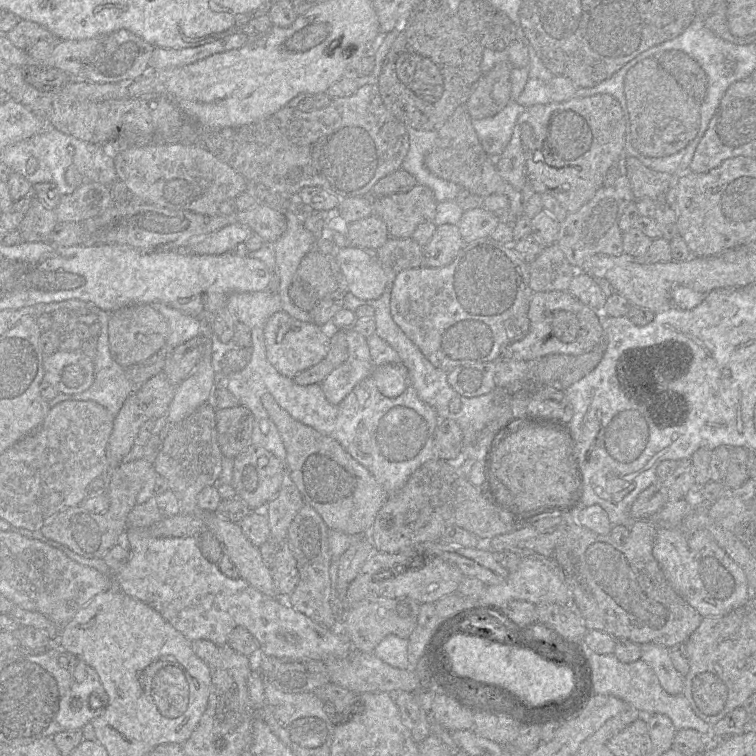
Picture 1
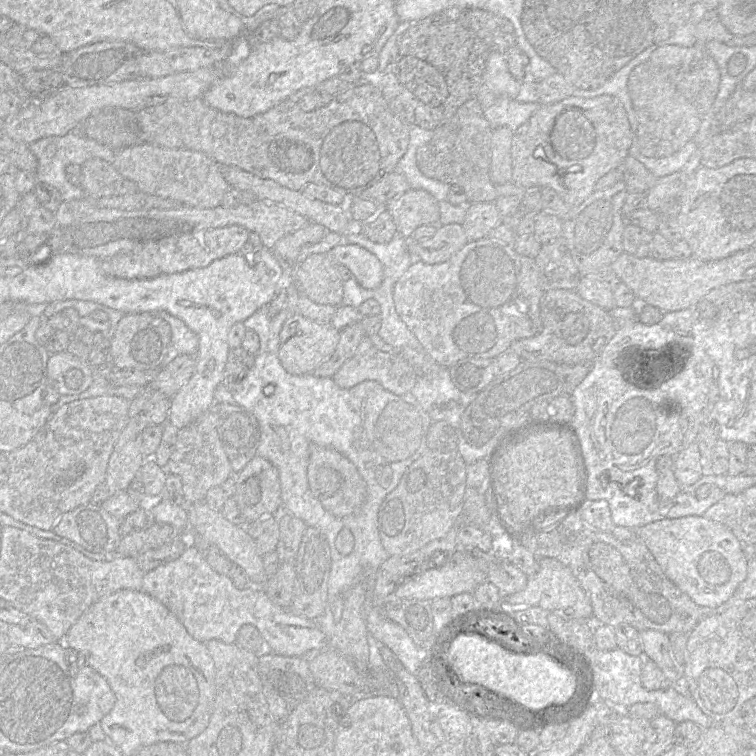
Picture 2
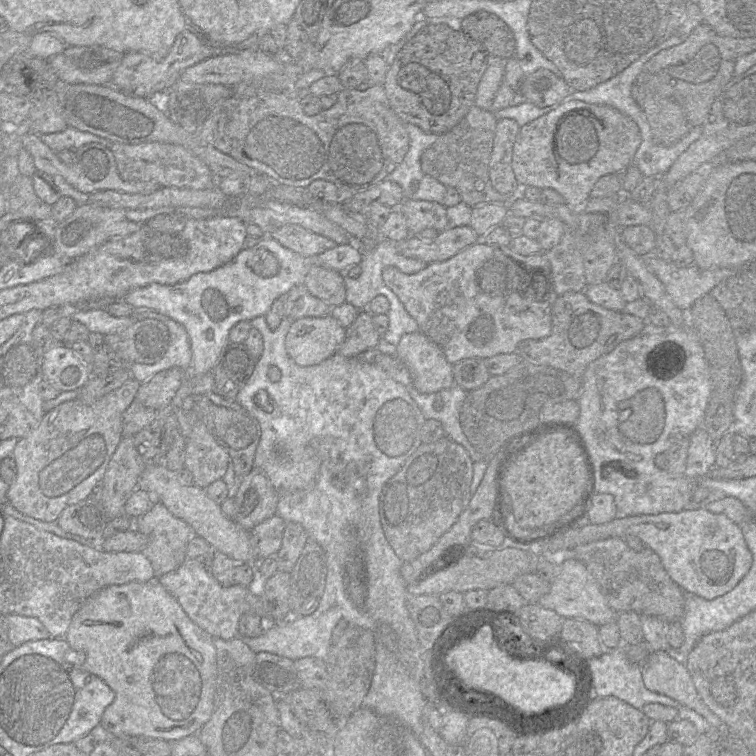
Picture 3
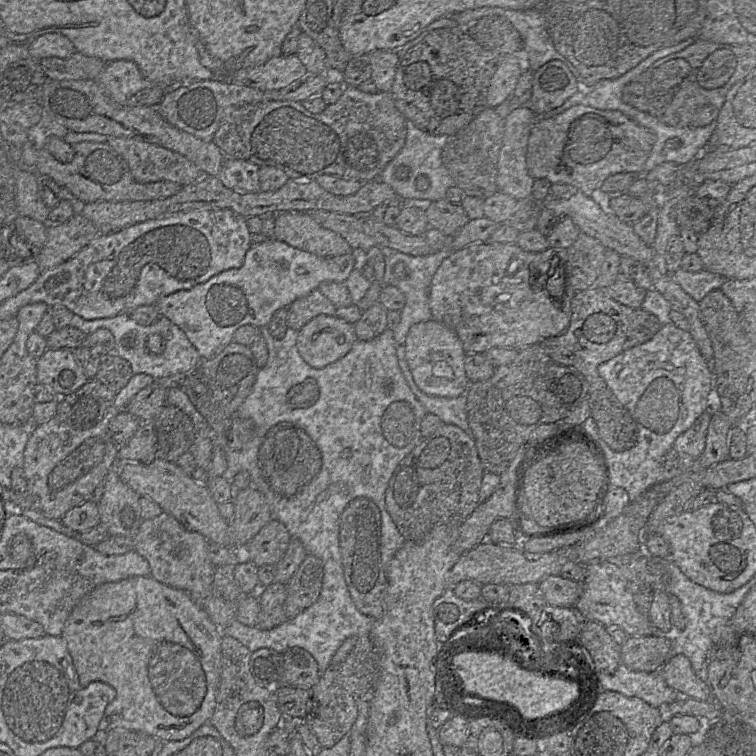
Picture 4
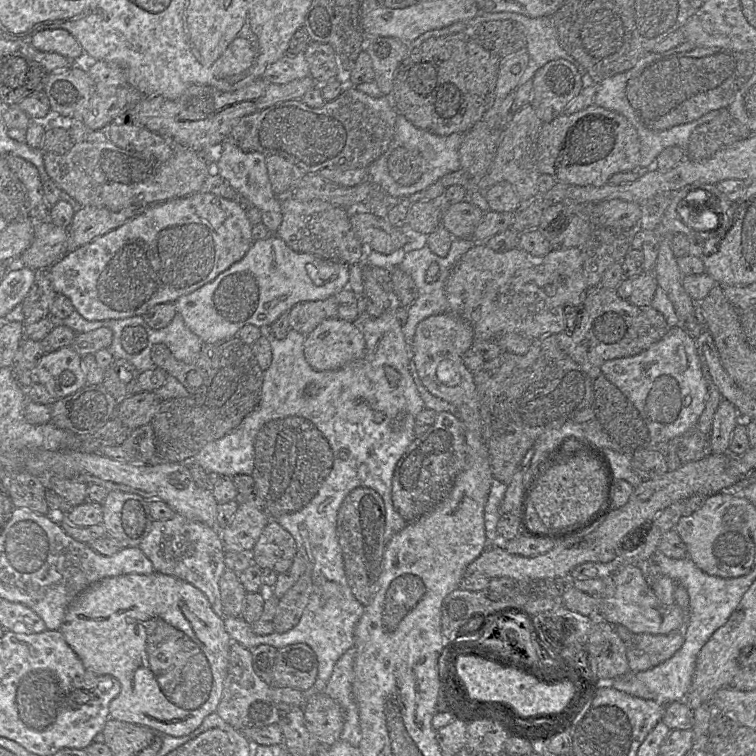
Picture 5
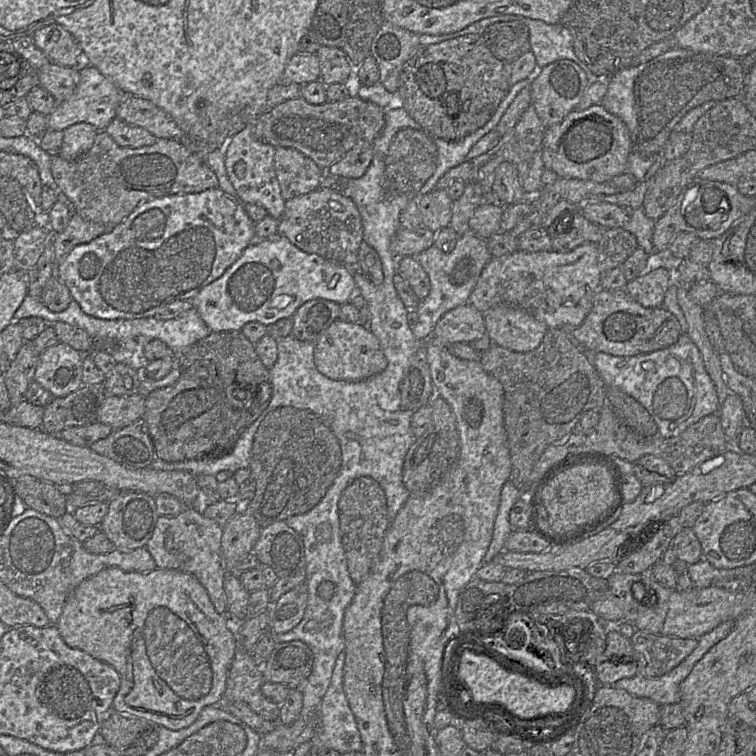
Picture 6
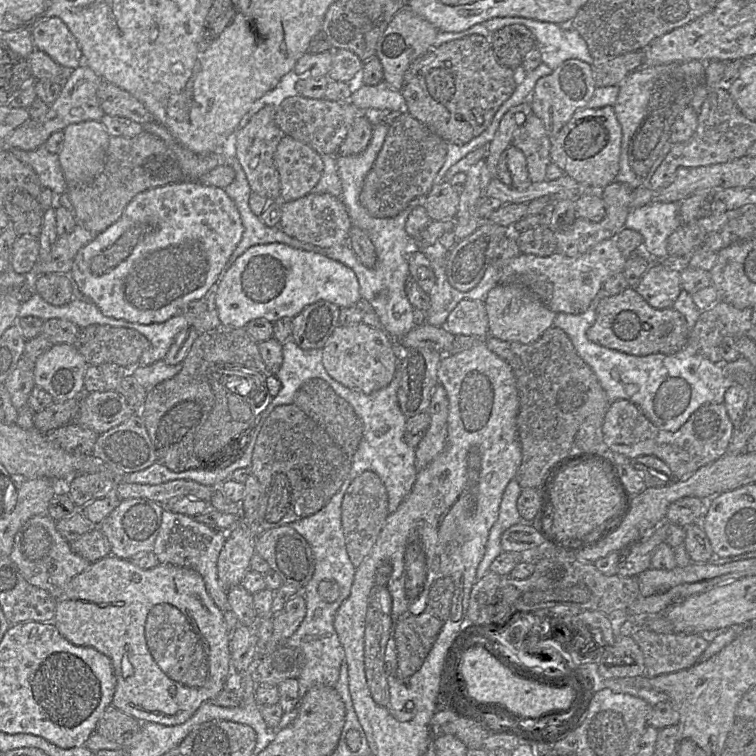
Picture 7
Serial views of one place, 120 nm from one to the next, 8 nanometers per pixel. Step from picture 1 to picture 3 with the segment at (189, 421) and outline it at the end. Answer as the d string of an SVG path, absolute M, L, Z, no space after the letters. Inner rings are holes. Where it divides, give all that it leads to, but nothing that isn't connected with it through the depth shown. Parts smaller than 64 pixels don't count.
M198 420L186 438L184 468L193 476L193 484L205 489L212 482L222 479L230 455L210 433L207 426Z

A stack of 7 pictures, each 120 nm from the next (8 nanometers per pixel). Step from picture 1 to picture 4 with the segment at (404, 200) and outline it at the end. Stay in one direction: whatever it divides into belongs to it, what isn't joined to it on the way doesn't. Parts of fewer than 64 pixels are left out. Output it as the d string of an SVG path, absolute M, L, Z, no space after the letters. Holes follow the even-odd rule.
M446 199L432 201L425 214L428 227L435 228L448 237L455 235L470 220L460 204Z

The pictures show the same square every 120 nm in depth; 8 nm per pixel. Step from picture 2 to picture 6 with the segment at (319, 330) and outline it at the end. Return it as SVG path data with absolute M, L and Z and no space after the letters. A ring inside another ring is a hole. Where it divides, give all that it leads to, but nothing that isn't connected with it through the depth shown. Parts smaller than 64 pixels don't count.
M336 319L318 338L314 348L317 370L333 380L361 381L382 372L387 366L378 338L367 325Z

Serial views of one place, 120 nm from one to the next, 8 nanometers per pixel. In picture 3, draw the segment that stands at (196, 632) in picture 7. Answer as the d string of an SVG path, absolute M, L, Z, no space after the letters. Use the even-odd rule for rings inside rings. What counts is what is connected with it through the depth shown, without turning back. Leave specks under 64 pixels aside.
M158 579L111 585L91 595L74 614L65 640L78 653L73 664L101 678L115 693L100 721L111 736L146 736L175 742L197 734L210 719L217 687L214 638L188 617Z

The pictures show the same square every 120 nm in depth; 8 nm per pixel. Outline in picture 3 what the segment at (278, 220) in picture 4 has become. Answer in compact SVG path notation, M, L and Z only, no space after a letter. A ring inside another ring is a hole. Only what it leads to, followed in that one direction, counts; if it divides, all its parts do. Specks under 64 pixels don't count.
M286 224L266 236L272 237L285 248L302 256L317 255L337 245L333 240L298 224Z

